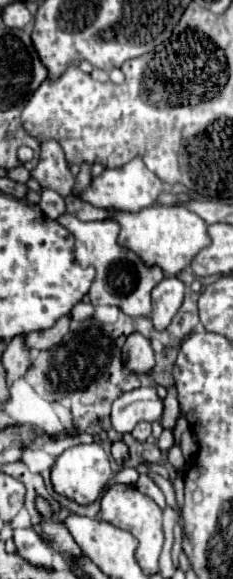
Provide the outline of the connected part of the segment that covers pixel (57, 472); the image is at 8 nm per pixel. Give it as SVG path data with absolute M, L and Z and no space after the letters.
M93 441L87 445L69 447L65 453L61 453L51 469L51 483L59 495L65 495L71 501L77 501L81 505L87 505L101 497L105 483L111 479L111 475L113 475L113 469L111 469L109 455L101 447L101 443Z

